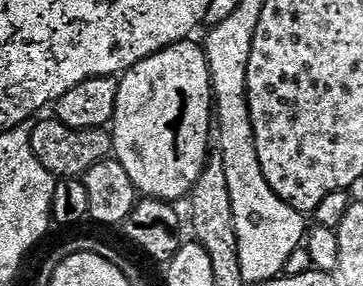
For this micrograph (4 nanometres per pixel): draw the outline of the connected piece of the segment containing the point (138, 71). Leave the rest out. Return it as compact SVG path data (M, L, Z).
M199 42L175 43L134 65L119 76L116 112L110 124L112 150L117 163L130 173L141 196L177 201L199 183L209 162L208 142L214 139L214 94L208 56Z

